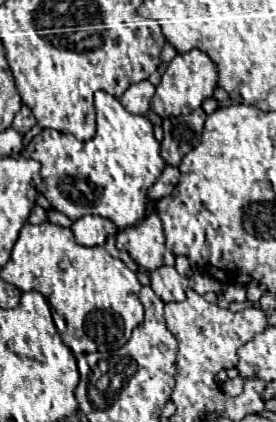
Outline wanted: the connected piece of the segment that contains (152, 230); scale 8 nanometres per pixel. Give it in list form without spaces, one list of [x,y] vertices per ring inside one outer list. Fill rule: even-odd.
[[[152,211],[146,219],[126,231],[116,235],[116,247],[128,251],[138,267],[146,271],[156,271],[162,265],[174,266],[175,256],[164,247],[164,229],[160,217]]]

